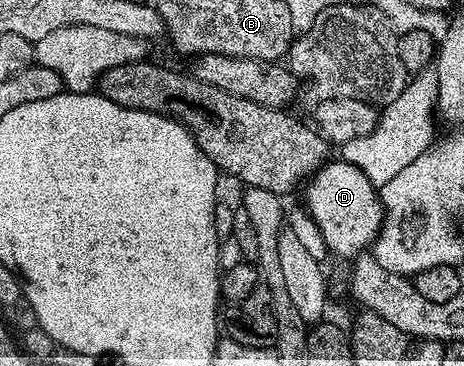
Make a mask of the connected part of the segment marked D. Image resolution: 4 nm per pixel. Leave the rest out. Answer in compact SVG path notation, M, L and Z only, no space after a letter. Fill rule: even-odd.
M331 160L308 179L306 188L305 208L314 218L333 256L356 259L376 241L384 210L380 193L359 168L342 160Z

